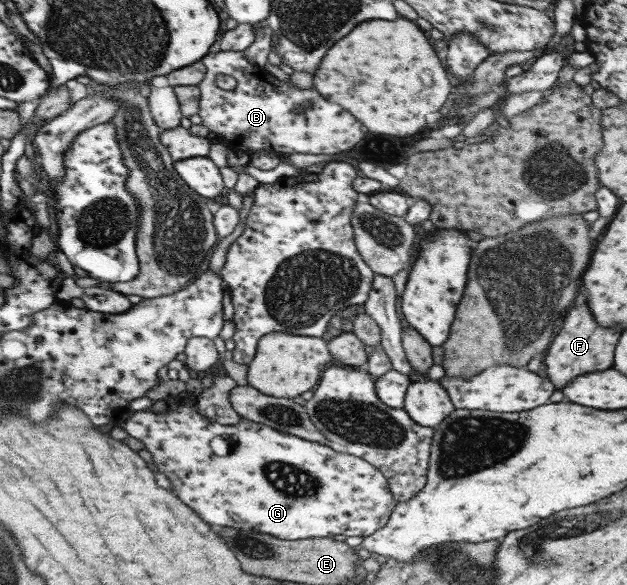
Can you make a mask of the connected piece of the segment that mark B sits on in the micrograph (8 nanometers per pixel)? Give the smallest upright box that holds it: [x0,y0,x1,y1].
[196,48,363,158]

